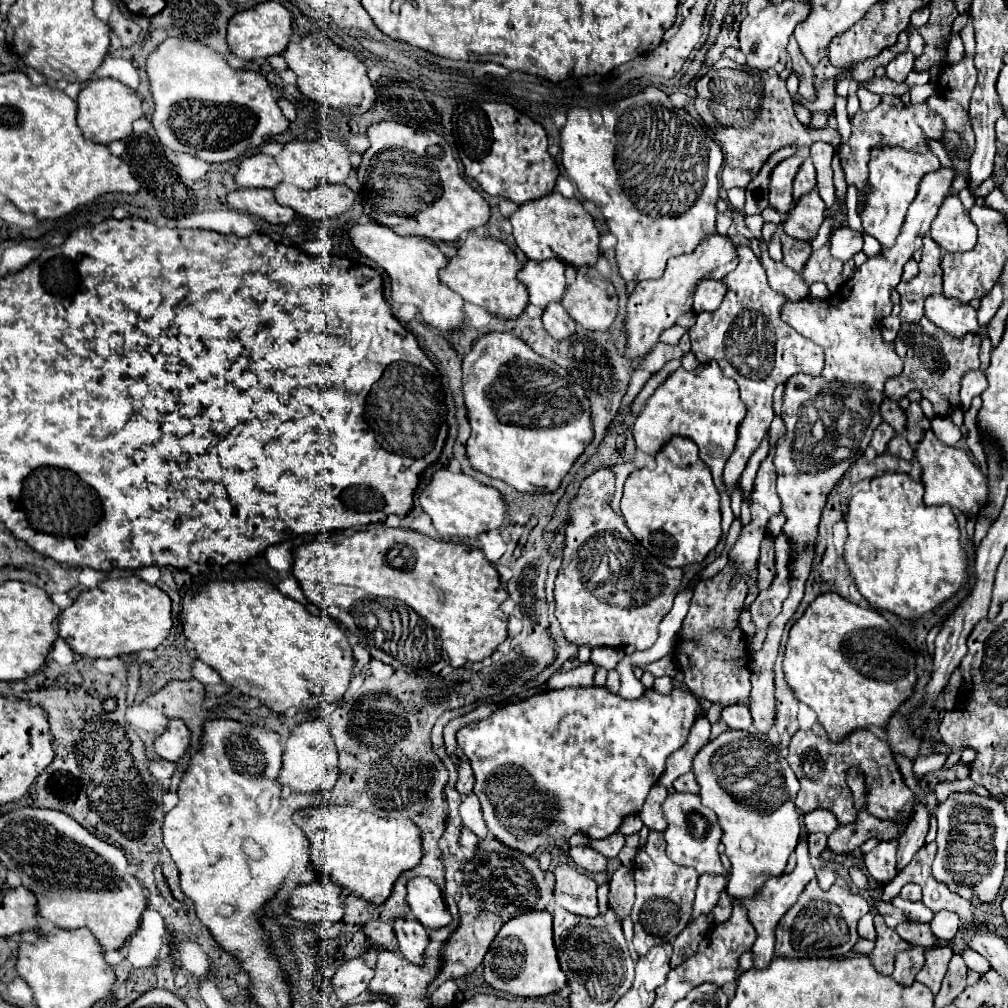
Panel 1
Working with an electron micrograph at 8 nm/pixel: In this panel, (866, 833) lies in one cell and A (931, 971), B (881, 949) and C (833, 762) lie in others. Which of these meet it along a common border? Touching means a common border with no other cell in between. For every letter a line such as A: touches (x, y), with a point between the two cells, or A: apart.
A: apart
B: apart
C: touches (883, 819)

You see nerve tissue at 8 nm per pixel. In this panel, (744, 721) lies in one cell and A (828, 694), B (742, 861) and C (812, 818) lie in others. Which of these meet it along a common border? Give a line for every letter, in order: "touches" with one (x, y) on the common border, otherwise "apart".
A: apart
B: touches (740, 729)
C: apart

